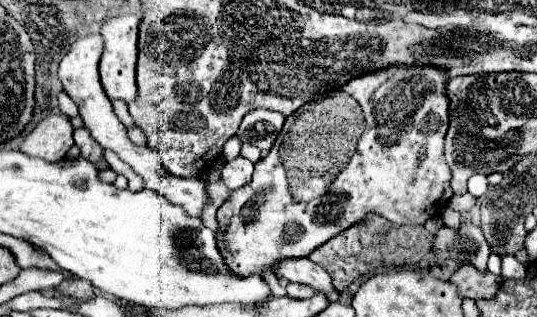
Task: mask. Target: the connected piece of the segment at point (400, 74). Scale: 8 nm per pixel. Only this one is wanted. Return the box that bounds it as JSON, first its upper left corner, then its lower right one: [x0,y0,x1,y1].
[217,67,453,277]

